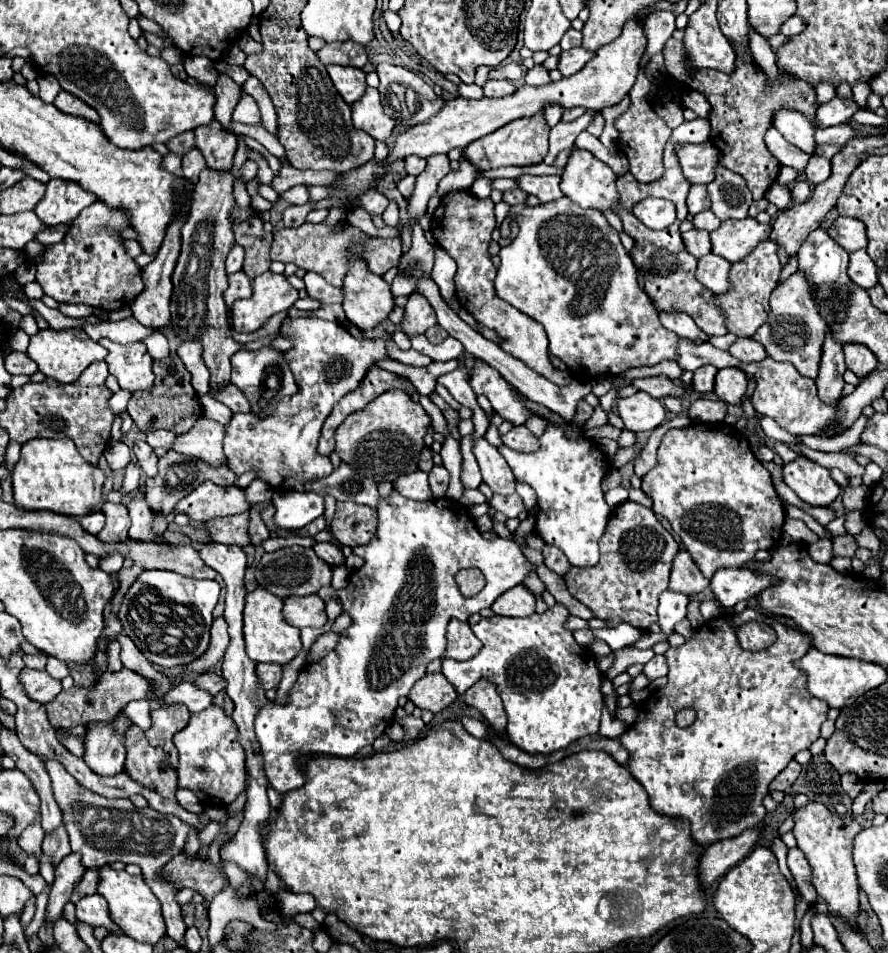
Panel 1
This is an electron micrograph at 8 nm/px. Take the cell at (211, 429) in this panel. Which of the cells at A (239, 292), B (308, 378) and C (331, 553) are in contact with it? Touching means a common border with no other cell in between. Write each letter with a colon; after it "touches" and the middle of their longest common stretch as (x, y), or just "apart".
A: apart
B: touches (222, 446)
C: apart

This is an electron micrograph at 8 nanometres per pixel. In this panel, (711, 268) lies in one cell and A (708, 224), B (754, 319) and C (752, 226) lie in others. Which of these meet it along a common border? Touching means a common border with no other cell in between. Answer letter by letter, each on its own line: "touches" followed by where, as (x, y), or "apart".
A: apart
B: touches (731, 282)
C: touches (721, 257)

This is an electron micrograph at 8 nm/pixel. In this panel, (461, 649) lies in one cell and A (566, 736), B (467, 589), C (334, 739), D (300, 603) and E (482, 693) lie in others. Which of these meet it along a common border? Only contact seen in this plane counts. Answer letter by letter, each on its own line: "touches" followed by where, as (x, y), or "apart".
A: touches (474, 655)
B: apart
C: touches (446, 629)
D: apart
E: apart

